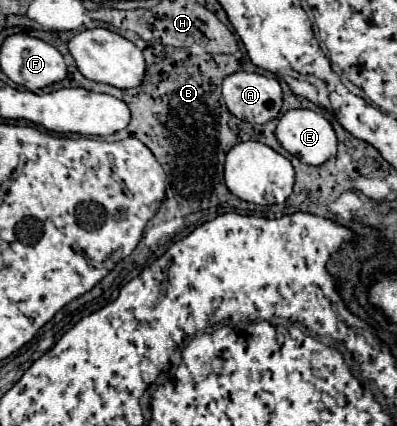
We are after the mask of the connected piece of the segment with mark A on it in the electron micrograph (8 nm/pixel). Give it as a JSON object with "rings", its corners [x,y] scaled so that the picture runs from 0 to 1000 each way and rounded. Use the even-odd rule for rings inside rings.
{"rings":[[[587,171],[562,185],[562,232],[597,279],[622,289],[673,289],[703,270],[708,200],[693,181]]]}

